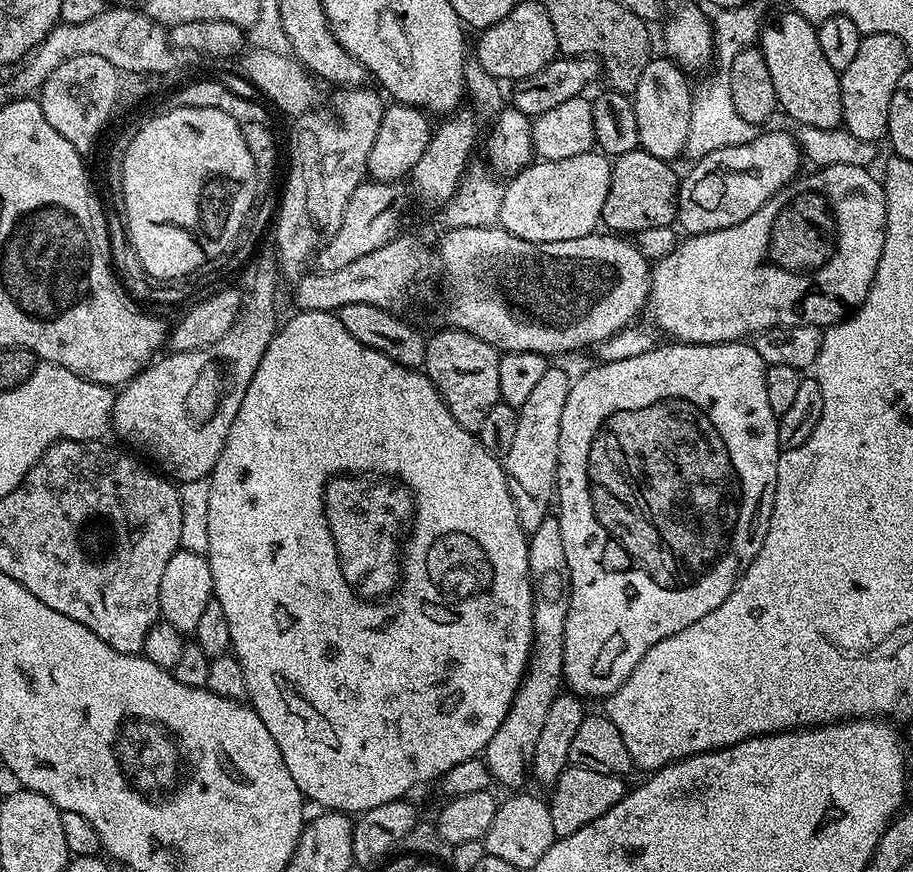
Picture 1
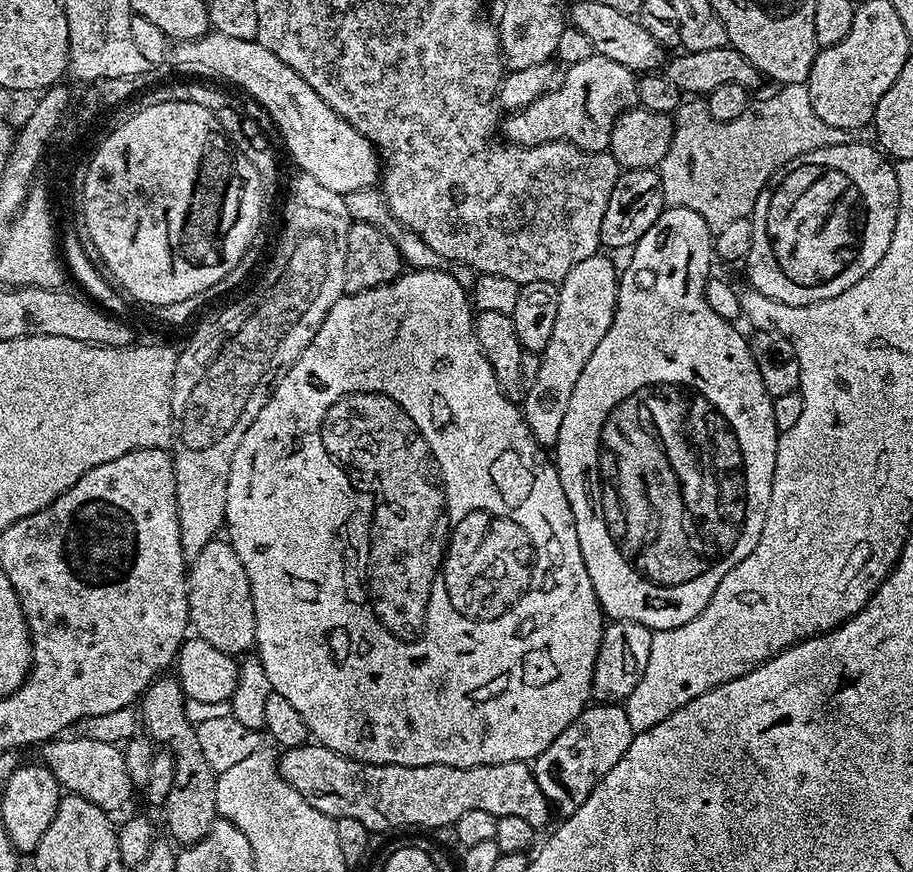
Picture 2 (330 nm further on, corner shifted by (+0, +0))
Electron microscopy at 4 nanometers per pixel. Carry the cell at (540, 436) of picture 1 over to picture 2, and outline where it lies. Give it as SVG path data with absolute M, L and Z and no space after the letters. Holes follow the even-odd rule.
M597 254L578 262L578 266L559 281L558 287L558 319L550 333L550 342L546 342L544 351L540 353L538 378L527 385L522 396L524 421L530 434L542 446L554 446L558 442L558 430L562 430L562 418L566 418L570 394L574 394L574 386L578 386L578 378L582 378L590 354L594 354L598 342L602 342L606 330L610 330L620 289L618 268L603 254Z

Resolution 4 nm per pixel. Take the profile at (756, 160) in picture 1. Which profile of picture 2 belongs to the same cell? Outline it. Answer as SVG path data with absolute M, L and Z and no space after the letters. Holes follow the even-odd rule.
M665 207L654 226L650 226L639 242L632 245L630 255L628 265L618 276L620 289L616 295L616 313L610 330L606 330L606 338L602 338L594 354L590 354L586 370L582 370L582 378L578 378L574 394L570 394L570 406L566 406L566 418L562 418L562 430L558 430L558 442L554 445L554 463L562 490L566 490L566 502L570 502L570 510L574 514L582 562L586 562L586 574L590 576L605 617L612 622L640 623L652 632L661 632L686 626L686 622L698 618L698 614L706 610L706 602L714 598L718 582L722 582L722 578L726 578L726 574L730 574L730 570L734 570L734 566L738 566L738 562L742 562L742 558L758 546L762 526L766 526L766 510L770 510L778 433L772 409L773 397L769 396L766 386L762 386L762 374L758 374L754 354L750 354L748 336L740 333L733 321L714 314L714 310L710 310L710 302L706 302L704 297L704 287L713 275L713 225L708 224L698 210ZM668 292L684 293L668 300Z

